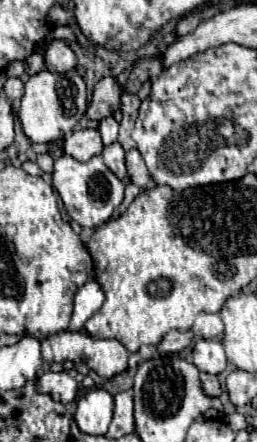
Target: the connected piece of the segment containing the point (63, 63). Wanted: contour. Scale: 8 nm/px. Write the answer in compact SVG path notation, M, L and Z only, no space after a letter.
M53 39L45 49L45 65L53 73L65 73L65 71L75 69L77 59L65 41Z

